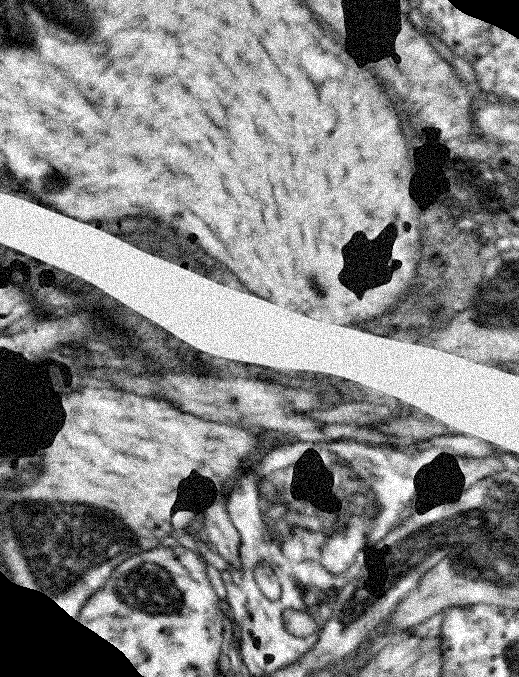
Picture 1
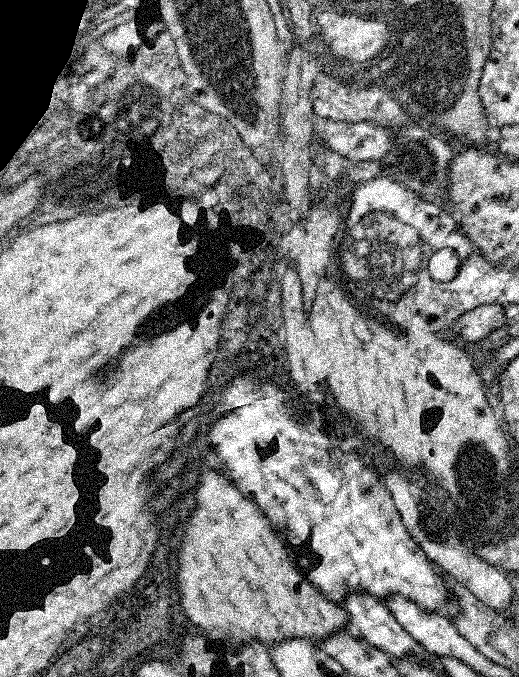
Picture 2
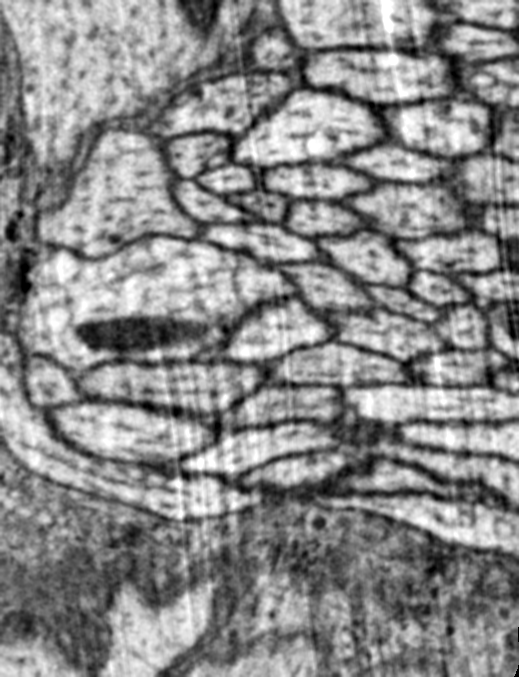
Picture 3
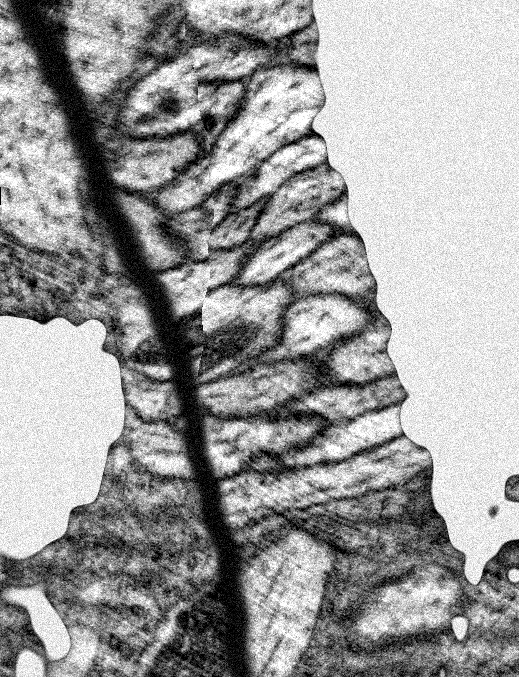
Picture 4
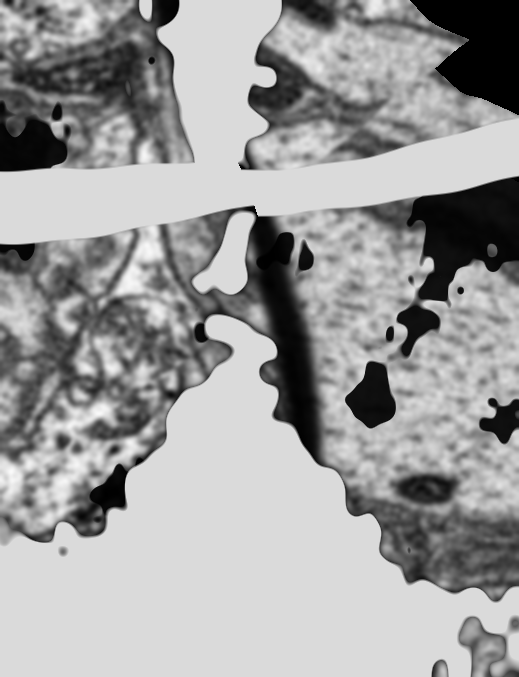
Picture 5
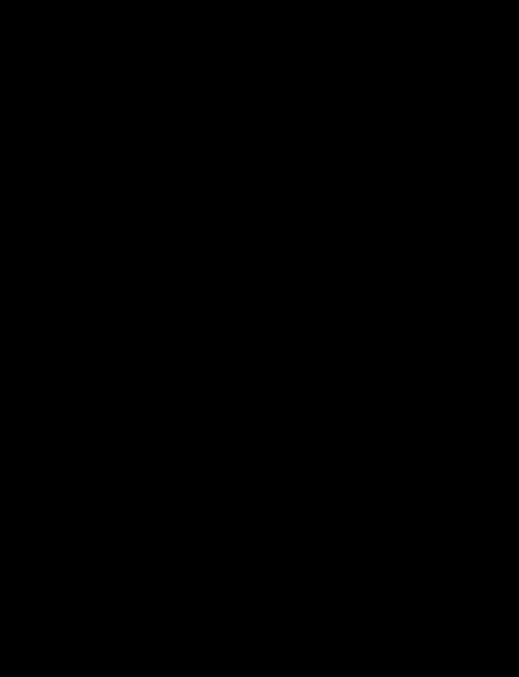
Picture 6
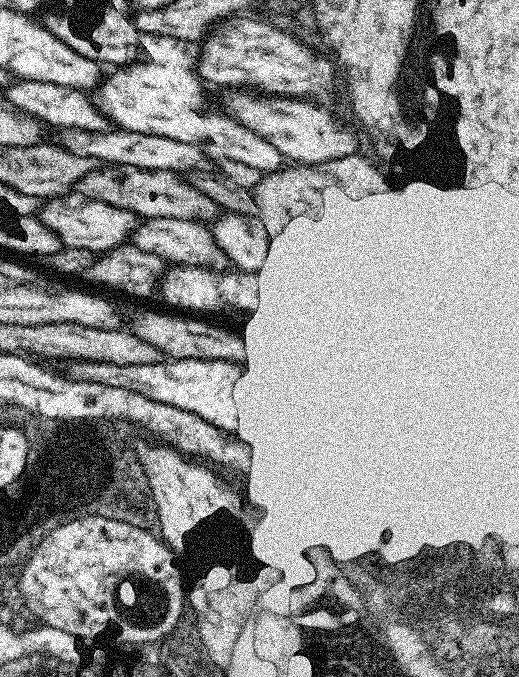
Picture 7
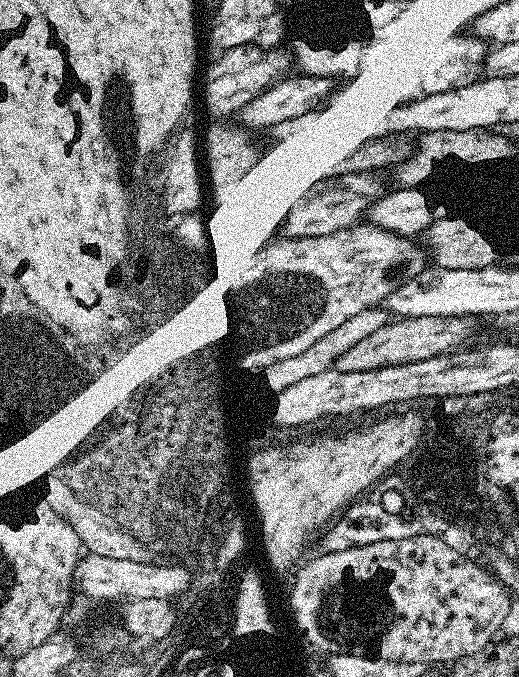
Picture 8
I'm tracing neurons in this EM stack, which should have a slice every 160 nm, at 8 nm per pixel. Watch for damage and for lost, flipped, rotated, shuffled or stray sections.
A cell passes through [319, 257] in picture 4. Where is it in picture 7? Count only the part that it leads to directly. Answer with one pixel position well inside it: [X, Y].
[123, 274]

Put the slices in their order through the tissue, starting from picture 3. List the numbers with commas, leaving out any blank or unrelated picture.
3, 4, 7, 8, 2, 1, 5

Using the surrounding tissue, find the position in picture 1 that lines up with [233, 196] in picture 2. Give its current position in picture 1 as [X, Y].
[410, 303]

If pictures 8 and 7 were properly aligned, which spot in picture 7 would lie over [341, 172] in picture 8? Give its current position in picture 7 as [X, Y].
[169, 178]

